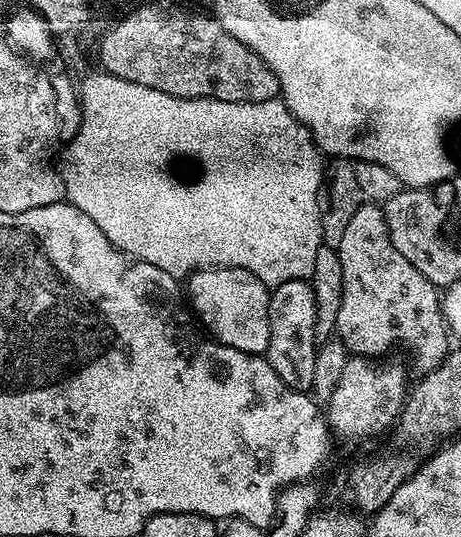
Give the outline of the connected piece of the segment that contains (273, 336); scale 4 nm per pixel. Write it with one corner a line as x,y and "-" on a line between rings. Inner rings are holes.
310,280
286,281
270,290
269,347
265,354
269,367
277,371
281,383
307,393
315,381
315,324
317,303
313,299

